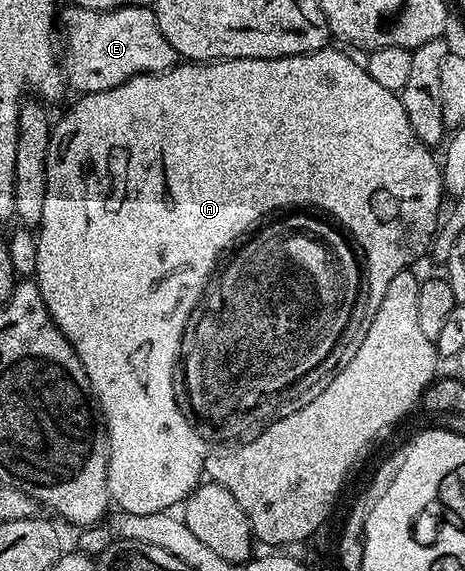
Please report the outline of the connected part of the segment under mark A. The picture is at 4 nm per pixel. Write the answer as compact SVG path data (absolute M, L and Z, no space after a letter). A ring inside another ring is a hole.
M328 46L316 52L307 52L304 56L282 56L272 60L217 60L214 62L179 62L175 67L167 72L149 72L145 76L134 76L129 78L121 86L113 86L113 90L104 92L89 92L78 97L79 101L64 114L60 120L54 121L51 130L51 141L49 142L49 154L47 155L47 193L45 194L45 210L41 214L41 222L37 229L39 241L35 244L35 273L33 279L41 290L41 298L53 318L53 322L65 334L65 338L73 346L77 358L81 358L81 366L85 366L85 374L91 383L91 390L94 399L97 401L98 411L107 429L107 491L116 509L128 512L129 514L153 514L154 512L165 512L182 505L187 497L199 487L204 479L203 463L209 451L209 445L203 441L203 436L198 432L200 429L189 419L188 413L182 407L175 408L175 384L177 388L177 354L183 350L183 325L189 318L191 309L203 291L207 289L209 274L215 269L215 257L219 256L219 247L223 244L232 244L239 236L240 232L247 231L248 227L255 224L265 214L269 214L272 208L289 206L290 204L312 204L321 210L329 210L339 221L344 229L349 233L350 239L361 249L362 259L365 261L365 300L367 296L368 317L377 314L381 306L381 298L385 298L385 289L389 287L391 279L402 272L410 269L412 262L417 258L428 255L431 241L435 239L436 231L441 223L441 211L439 207L443 204L445 189L443 187L443 169L437 156L434 156L432 149L413 134L413 126L409 126L409 117L405 115L405 106L402 99L396 93L385 90L373 78L369 78L366 67L359 64L351 56L346 56L343 52L338 52L334 46Z

